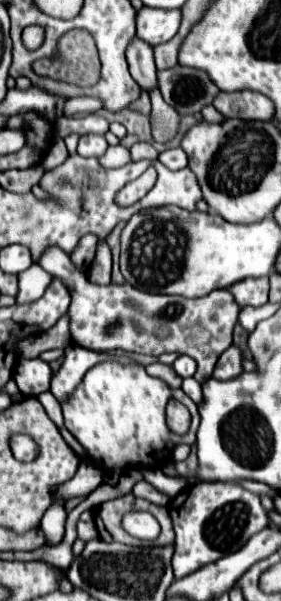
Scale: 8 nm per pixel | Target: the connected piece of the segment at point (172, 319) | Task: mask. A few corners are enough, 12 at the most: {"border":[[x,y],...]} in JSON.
{"border":[[58,247],[38,265],[72,293],[72,343],[184,353],[200,383],[232,345],[238,303],[94,285]]}

